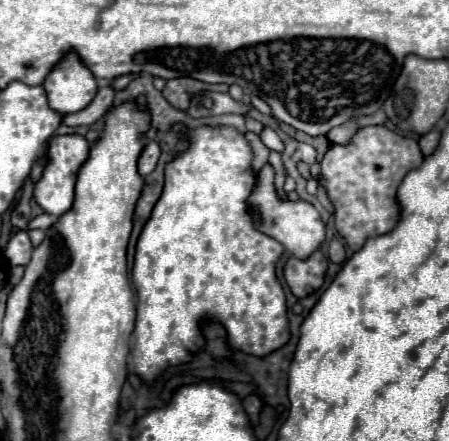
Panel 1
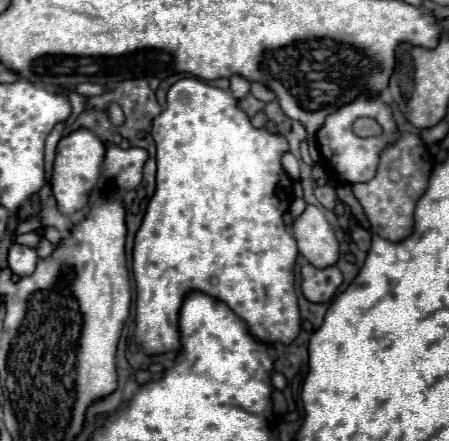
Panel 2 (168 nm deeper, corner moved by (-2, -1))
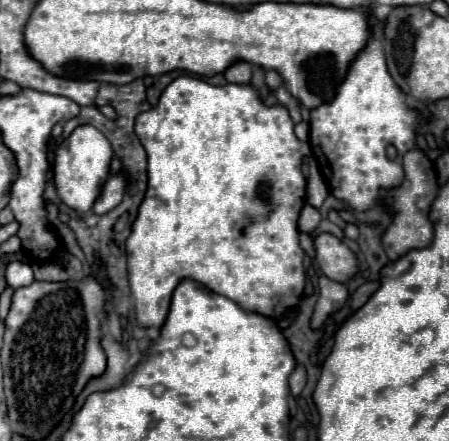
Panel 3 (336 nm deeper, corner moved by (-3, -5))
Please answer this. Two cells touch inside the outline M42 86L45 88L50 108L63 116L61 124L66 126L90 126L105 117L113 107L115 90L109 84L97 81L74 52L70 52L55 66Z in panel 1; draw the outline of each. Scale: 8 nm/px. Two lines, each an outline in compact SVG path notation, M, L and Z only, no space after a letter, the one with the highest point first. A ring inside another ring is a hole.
M70 52L55 66L42 86L50 108L61 116L84 110L98 93L100 82L91 74L74 52Z
M107 83L100 84L94 100L84 110L64 115L61 124L76 127L90 126L98 123L110 111L110 107L113 107L114 97L114 88L111 88Z

